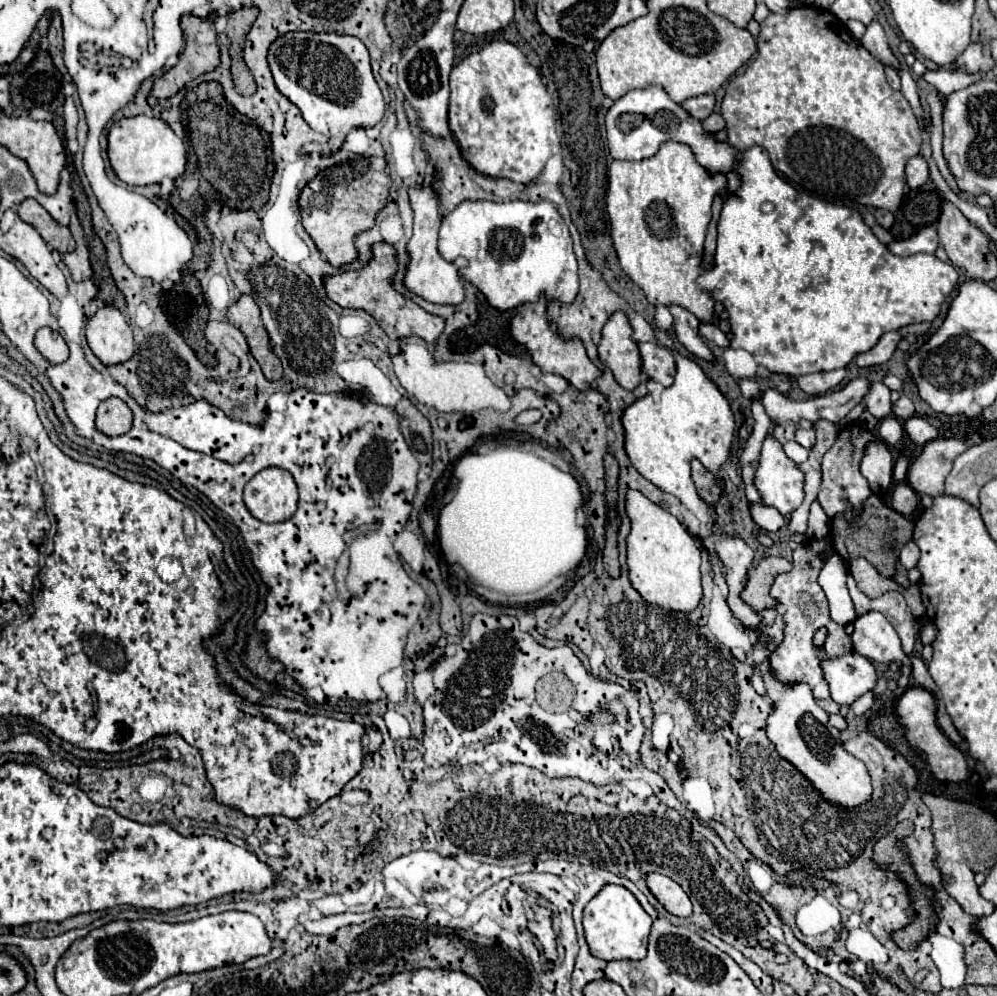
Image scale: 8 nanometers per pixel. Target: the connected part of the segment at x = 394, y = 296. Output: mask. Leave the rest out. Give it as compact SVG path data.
M375 243L371 245L371 259L365 267L359 271L343 271L337 275L327 275L323 277L323 285L327 291L327 297L335 301L341 307L347 309L363 309L367 311L377 325L387 333L389 339L401 339L409 335L417 335L425 339L427 343L433 343L441 331L445 321L441 317L433 317L427 311L423 311L419 305L415 305L411 299L405 299L403 295L395 293L391 287L391 277L397 269L395 263L395 249L389 243Z

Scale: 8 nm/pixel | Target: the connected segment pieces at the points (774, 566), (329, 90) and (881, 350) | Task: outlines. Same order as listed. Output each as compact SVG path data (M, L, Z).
M765 557L757 567L751 567L747 571L747 585L741 591L741 599L755 611L775 607L777 603L769 597L769 587L777 573L789 571L793 565L787 559L781 557Z
M291 31L269 45L267 55L275 87L299 111L305 123L333 139L345 139L355 127L371 127L385 114L385 101L371 73L365 45L351 35Z
M889 331L889 333L881 335L879 343L877 343L873 349L869 349L867 353L859 353L859 355L855 355L851 363L857 365L857 367L881 365L881 363L885 363L887 359L891 359L891 355L893 355L893 351L895 351L899 339L901 339L901 335L899 335L897 331Z

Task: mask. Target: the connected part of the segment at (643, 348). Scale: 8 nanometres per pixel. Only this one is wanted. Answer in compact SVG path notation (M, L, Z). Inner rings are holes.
M655 341L637 343L637 347L641 355L641 373L661 383L663 387L669 387L673 383L673 373L675 373L675 359L671 349L665 349Z

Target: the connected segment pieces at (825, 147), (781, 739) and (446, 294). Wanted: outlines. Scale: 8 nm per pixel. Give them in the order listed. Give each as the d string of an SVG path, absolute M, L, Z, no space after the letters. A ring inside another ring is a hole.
M791 7L789 13L771 13L761 23L757 55L743 73L735 75L721 103L727 123L727 143L737 151L755 145L767 149L773 169L793 187L817 199L847 205L859 203L897 211L905 191L905 163L919 155L921 133L915 113L901 91L889 87L883 65L851 37L845 23L817 7Z
M763 647L763 659L757 659L769 699L773 701L773 711L767 719L767 737L775 745L781 759L789 761L809 783L811 787L825 799L827 803L839 809L855 809L871 801L871 775L867 767L849 755L841 741L841 731L829 725L829 715L815 703L811 689L805 683L797 685L781 685L769 673L769 649Z
M433 185L411 187L409 201L413 207L415 225L413 225L413 237L407 243L409 263L407 263L407 271L405 271L405 289L423 297L429 303L455 307L465 299L465 291L463 291L463 281L457 275L459 265L445 261L437 251L437 231L441 225L441 215L439 215L437 199L433 195Z

